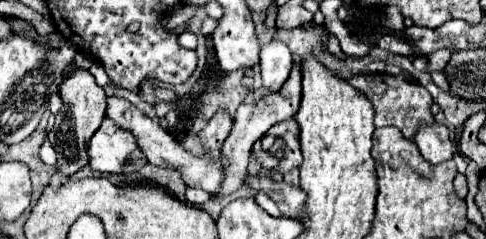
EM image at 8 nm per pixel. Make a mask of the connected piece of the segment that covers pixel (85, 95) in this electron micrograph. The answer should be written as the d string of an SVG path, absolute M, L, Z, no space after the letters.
M76 70L70 78L66 78L60 86L60 96L64 106L56 114L54 128L48 132L48 140L56 150L58 162L56 168L64 178L70 178L76 174L80 168L88 164L88 152L86 144L90 142L90 136L100 128L104 116L106 116L106 94L104 90L94 82L94 76L86 70Z

